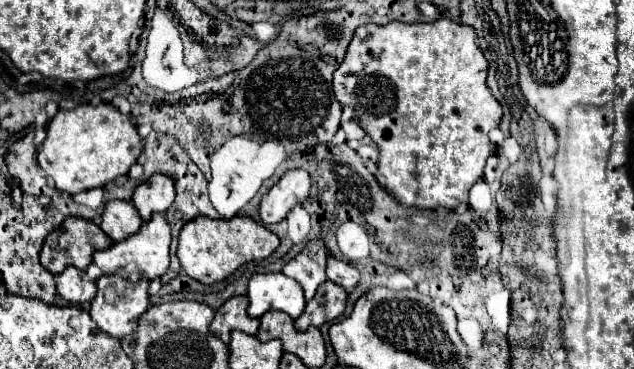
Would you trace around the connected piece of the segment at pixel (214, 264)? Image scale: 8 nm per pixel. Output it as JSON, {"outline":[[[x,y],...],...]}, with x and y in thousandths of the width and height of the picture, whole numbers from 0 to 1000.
{"outline":[[[314,585],[289,612],[279,694],[295,748],[317,770],[339,770],[368,743],[377,721],[427,694],[437,667],[440,645],[393,585],[371,585],[364,596],[336,596],[326,585]]]}

